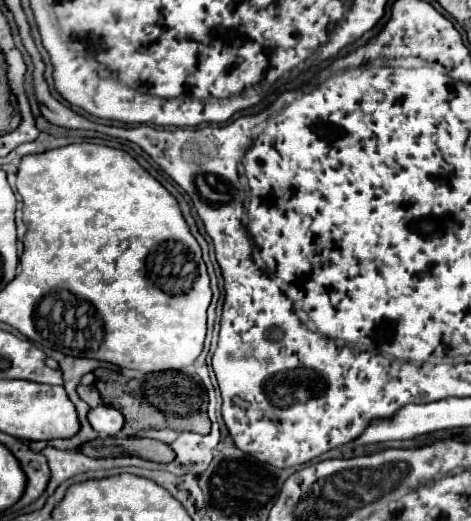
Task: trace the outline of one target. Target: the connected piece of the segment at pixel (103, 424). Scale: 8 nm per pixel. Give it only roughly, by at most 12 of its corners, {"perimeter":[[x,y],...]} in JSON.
{"perimeter":[[97,406],[89,422],[101,436],[113,436],[125,418],[111,406]]}

